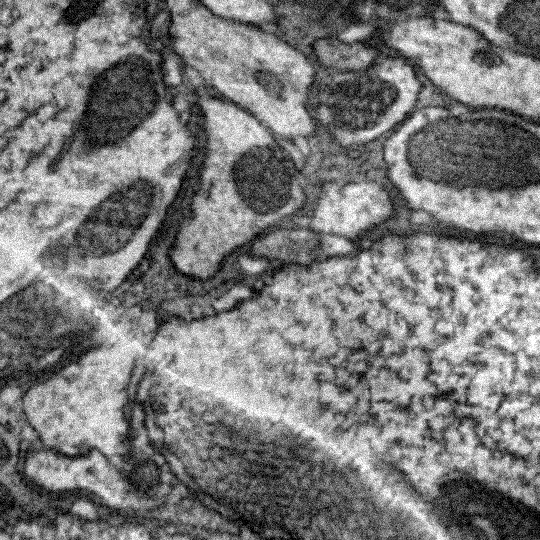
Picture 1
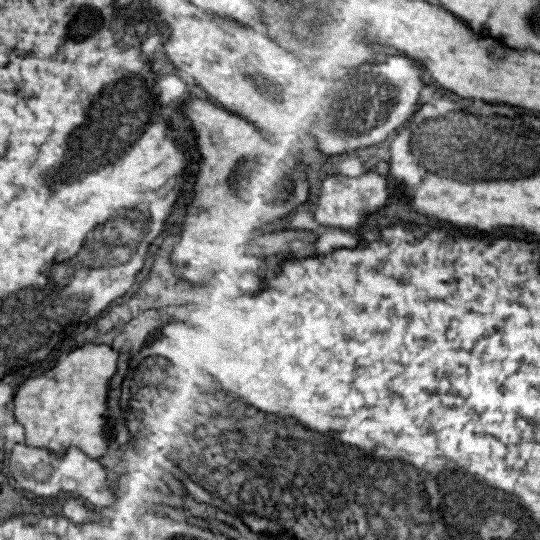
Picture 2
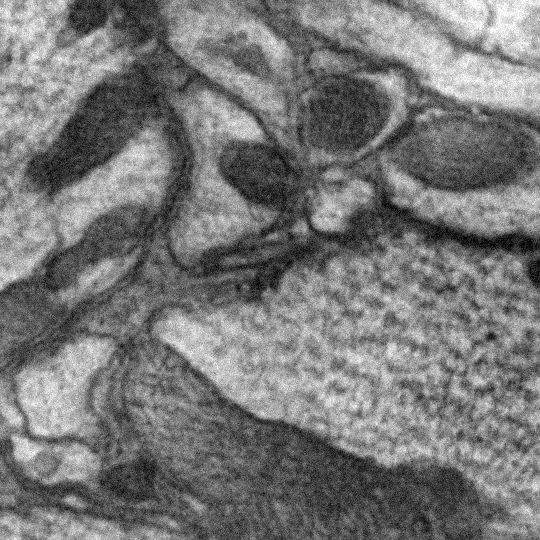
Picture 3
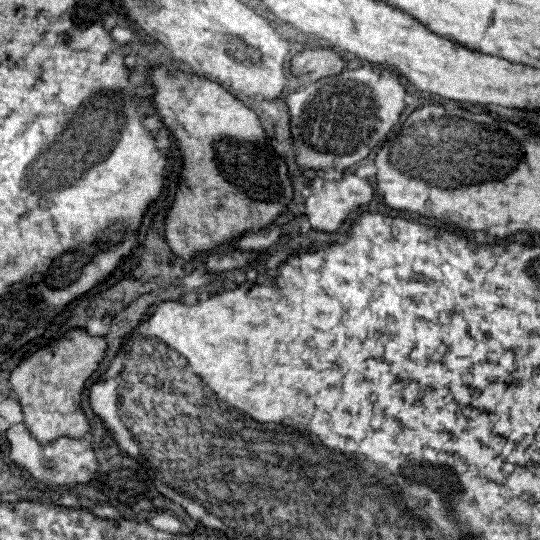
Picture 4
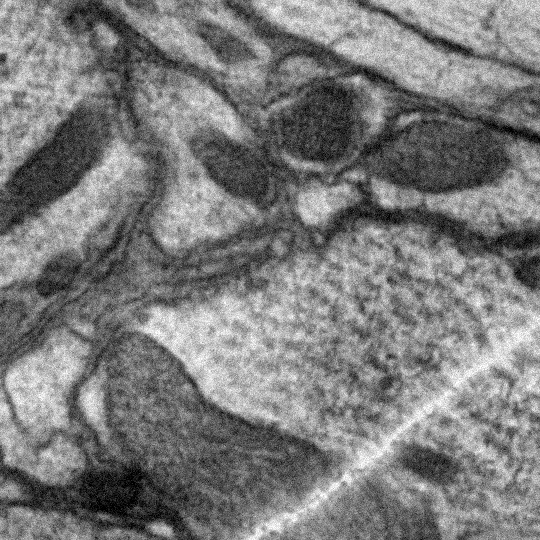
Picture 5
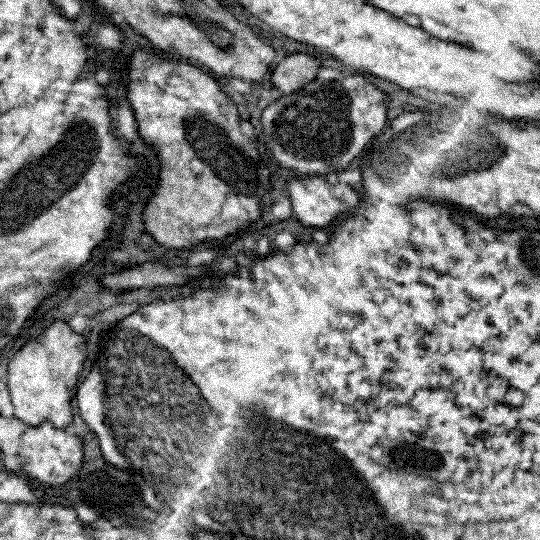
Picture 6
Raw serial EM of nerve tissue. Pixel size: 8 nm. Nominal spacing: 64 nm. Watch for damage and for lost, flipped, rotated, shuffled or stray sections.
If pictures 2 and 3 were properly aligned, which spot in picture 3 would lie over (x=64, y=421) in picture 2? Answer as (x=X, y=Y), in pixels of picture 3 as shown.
(x=67, y=413)

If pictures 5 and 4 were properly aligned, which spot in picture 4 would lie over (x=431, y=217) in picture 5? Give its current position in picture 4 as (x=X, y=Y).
(x=438, y=212)

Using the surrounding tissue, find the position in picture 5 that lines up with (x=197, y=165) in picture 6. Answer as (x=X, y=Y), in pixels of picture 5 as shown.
(x=194, y=165)

